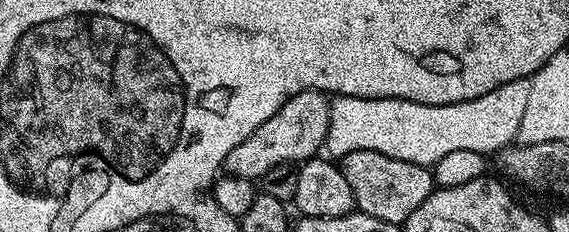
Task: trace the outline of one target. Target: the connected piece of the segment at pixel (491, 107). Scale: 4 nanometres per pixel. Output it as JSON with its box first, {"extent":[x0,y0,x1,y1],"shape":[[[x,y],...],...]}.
{"extent":[324,78,531,168],"shape":[[[531,78],[510,80],[510,84],[494,88],[494,92],[486,92],[486,96],[445,106],[418,104],[405,98],[333,97],[328,135],[324,138],[327,157],[339,160],[350,152],[365,150],[432,168],[453,151],[495,155],[516,142],[516,133],[518,128],[522,128],[522,116],[526,113],[531,83]]]}

